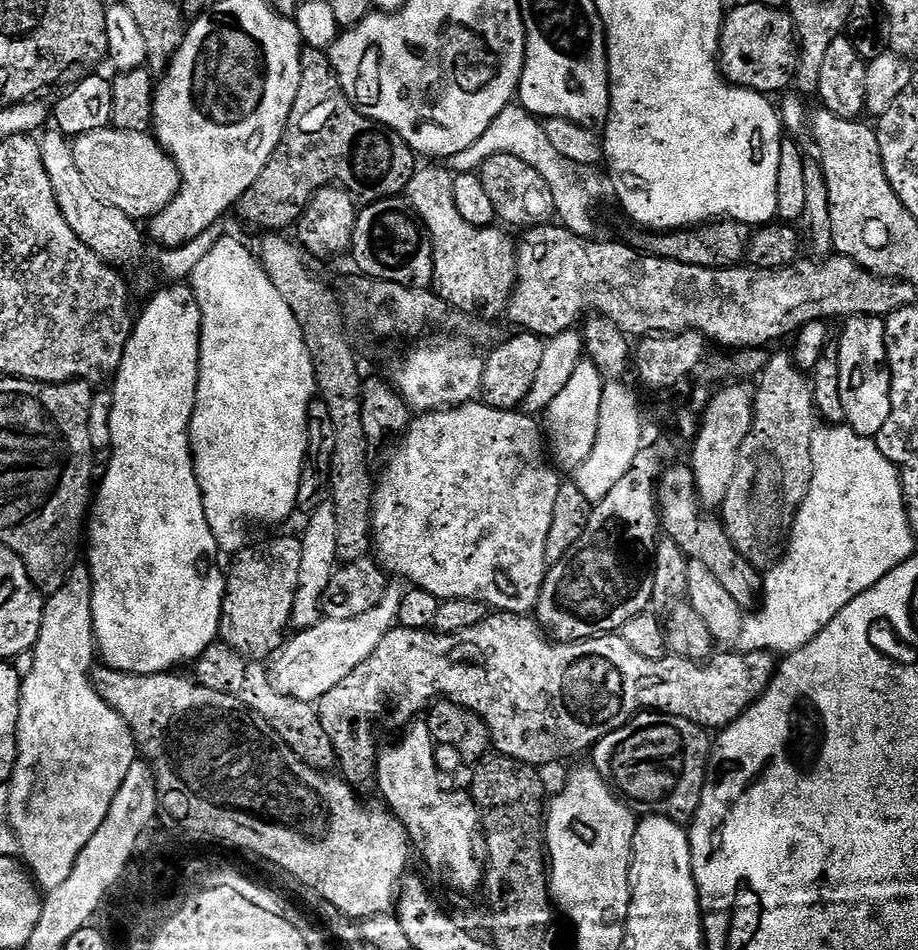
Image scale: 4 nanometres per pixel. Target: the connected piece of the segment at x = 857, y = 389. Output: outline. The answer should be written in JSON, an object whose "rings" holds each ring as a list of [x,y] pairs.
{"rings":[[[853,316],[847,321],[844,333],[838,337],[840,345],[840,377],[842,378],[842,410],[847,427],[854,429],[859,436],[874,438],[886,426],[886,418],[890,418],[892,403],[890,402],[890,390],[892,389],[892,372],[888,368],[888,351],[886,350],[886,330],[884,329],[885,321],[879,316]]]}

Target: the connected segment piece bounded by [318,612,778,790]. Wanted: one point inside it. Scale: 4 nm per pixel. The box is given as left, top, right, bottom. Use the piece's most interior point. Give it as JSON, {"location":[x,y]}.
{"location":[542,701]}

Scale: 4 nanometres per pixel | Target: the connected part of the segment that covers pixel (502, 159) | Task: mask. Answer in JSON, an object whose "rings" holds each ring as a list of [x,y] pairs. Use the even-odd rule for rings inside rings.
{"rings":[[[496,154],[494,158],[490,158],[486,163],[480,165],[478,175],[487,197],[490,198],[495,219],[501,225],[513,224],[514,227],[524,230],[529,226],[543,225],[545,222],[551,221],[548,219],[556,216],[554,194],[546,182],[546,178],[542,178],[542,174],[538,174],[538,170],[534,170],[534,166],[522,162],[522,158]]]}

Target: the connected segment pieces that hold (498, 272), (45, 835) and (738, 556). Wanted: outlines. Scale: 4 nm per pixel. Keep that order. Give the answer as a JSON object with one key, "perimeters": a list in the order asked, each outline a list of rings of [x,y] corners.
{"perimeters":[[[[417,167],[415,174],[410,178],[406,189],[406,199],[412,209],[420,216],[420,223],[427,230],[432,240],[434,254],[434,278],[432,288],[437,296],[448,305],[449,309],[465,312],[468,316],[477,316],[480,322],[492,322],[499,316],[503,317],[508,310],[508,303],[512,301],[512,292],[518,283],[518,244],[511,240],[504,231],[496,226],[480,227],[471,225],[455,210],[449,211],[449,216],[440,216],[439,208],[451,209],[454,202],[453,173],[447,167],[424,168]]],[[[87,566],[73,568],[62,582],[62,590],[45,599],[42,630],[30,659],[32,669],[23,677],[18,762],[8,789],[8,820],[16,831],[23,863],[37,885],[49,893],[70,878],[78,856],[102,826],[118,786],[122,786],[130,766],[138,759],[136,735],[124,712],[111,708],[92,685],[92,663],[97,663],[98,649],[92,621],[92,572]]],[[[687,463],[676,464],[661,475],[658,485],[658,503],[660,506],[660,523],[665,537],[673,539],[685,553],[689,561],[706,566],[718,582],[738,602],[741,610],[759,609],[762,603],[764,581],[759,569],[753,567],[749,560],[732,545],[723,523],[719,519],[708,524],[708,532],[704,529],[704,520],[700,517],[702,505],[696,489],[696,479]]]]}

